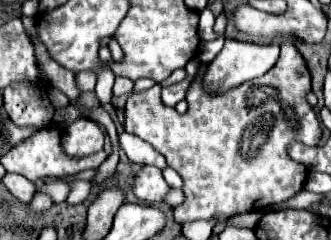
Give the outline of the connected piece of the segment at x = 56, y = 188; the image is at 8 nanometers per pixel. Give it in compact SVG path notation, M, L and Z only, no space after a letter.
M58 181L58 183L42 183L40 185L40 191L52 195L56 203L62 203L62 201L66 201L66 197L70 193L70 185L64 183L64 181Z

